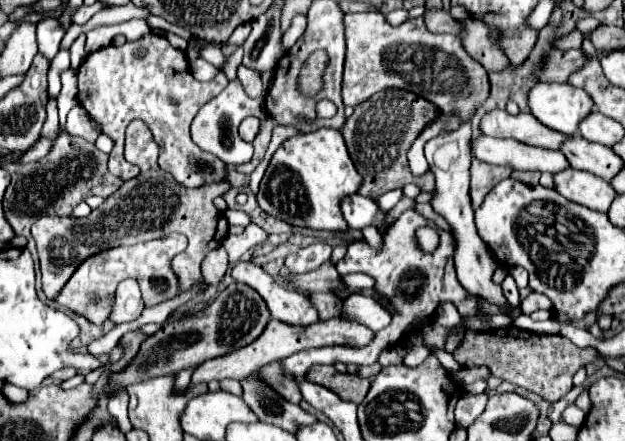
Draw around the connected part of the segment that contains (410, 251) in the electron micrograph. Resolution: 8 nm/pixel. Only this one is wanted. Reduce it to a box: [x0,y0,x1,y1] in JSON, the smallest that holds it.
[281,209,485,381]

